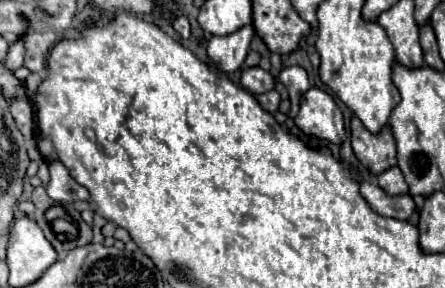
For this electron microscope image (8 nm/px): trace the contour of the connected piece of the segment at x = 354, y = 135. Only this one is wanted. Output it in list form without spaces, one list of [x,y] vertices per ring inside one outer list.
[[[352,115],[350,139],[356,157],[370,169],[370,173],[380,175],[396,165],[396,141],[390,125],[384,125],[380,133],[370,133],[362,121]]]

